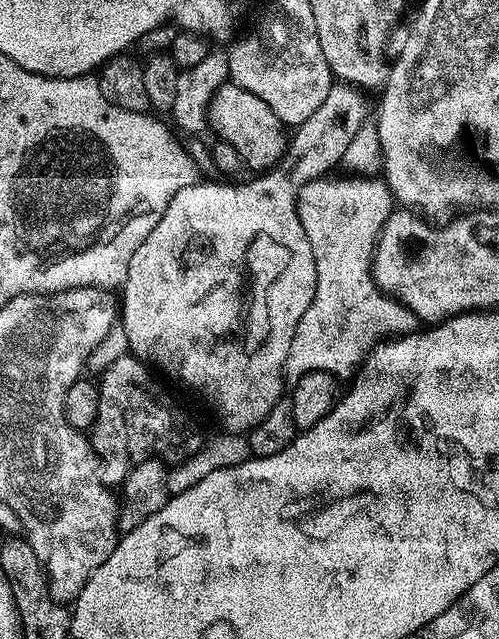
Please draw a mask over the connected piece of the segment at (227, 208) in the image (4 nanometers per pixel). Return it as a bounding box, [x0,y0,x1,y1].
[122,82,368,434]

